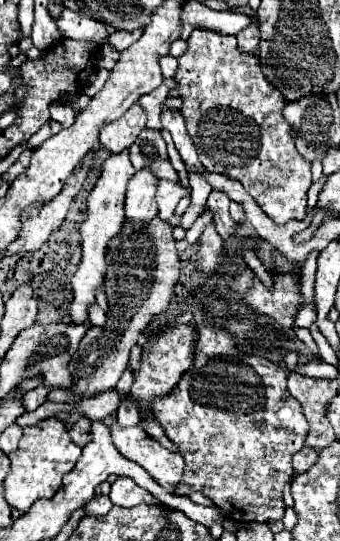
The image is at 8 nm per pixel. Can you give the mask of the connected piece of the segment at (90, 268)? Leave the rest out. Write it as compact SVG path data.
M128 149L118 153L118 155L110 155L104 165L102 165L102 173L94 185L94 189L88 195L88 217L86 221L80 223L80 245L82 245L82 261L78 265L78 271L72 277L72 293L74 299L70 303L70 317L72 323L84 323L88 319L88 309L96 303L96 293L104 289L104 275L108 269L106 263L106 253L108 253L108 243L120 233L122 229L122 221L124 221L124 191L128 187L128 179L132 179L132 175L136 173L136 169L130 163L130 155Z

